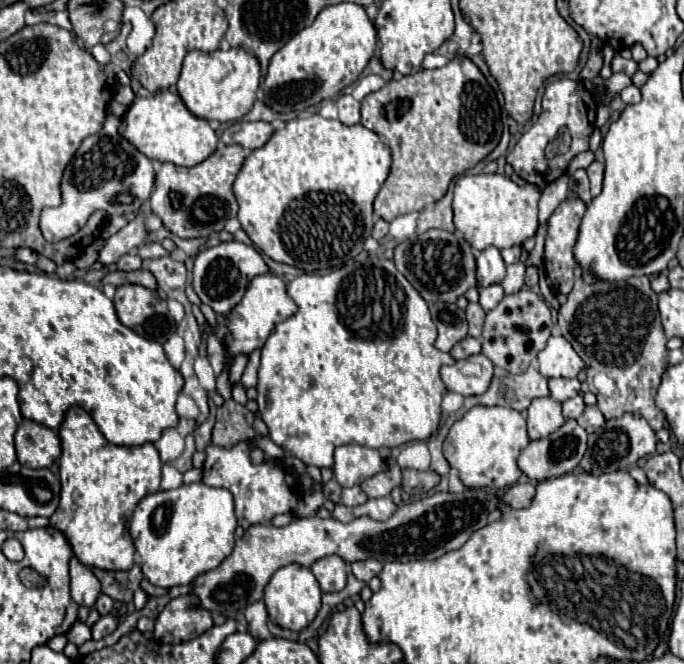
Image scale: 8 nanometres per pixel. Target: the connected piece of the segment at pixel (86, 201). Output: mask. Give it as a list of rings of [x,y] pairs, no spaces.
[[[108,117],[102,131],[82,141],[72,161],[64,169],[60,183],[62,203],[58,207],[46,207],[40,213],[40,229],[46,241],[62,241],[78,233],[86,225],[88,217],[102,209],[110,215],[136,213],[154,189],[152,161],[118,135],[120,119]]]

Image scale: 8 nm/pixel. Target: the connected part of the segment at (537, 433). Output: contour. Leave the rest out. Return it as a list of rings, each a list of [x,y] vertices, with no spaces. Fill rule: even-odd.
[[[550,397],[534,399],[528,407],[528,437],[542,439],[564,425],[562,405]]]

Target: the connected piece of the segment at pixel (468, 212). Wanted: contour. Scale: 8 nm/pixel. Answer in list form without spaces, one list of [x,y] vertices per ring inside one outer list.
[[[462,175],[454,187],[454,225],[464,239],[478,251],[486,247],[514,247],[536,235],[538,229],[538,201],[542,189],[538,185],[516,185],[506,175]]]

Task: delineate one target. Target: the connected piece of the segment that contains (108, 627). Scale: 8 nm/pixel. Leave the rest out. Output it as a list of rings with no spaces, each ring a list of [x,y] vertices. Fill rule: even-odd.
[[[106,615],[106,617],[100,617],[94,625],[92,625],[92,639],[94,641],[100,641],[102,637],[110,635],[114,629],[116,629],[118,621],[112,617],[112,615]]]

